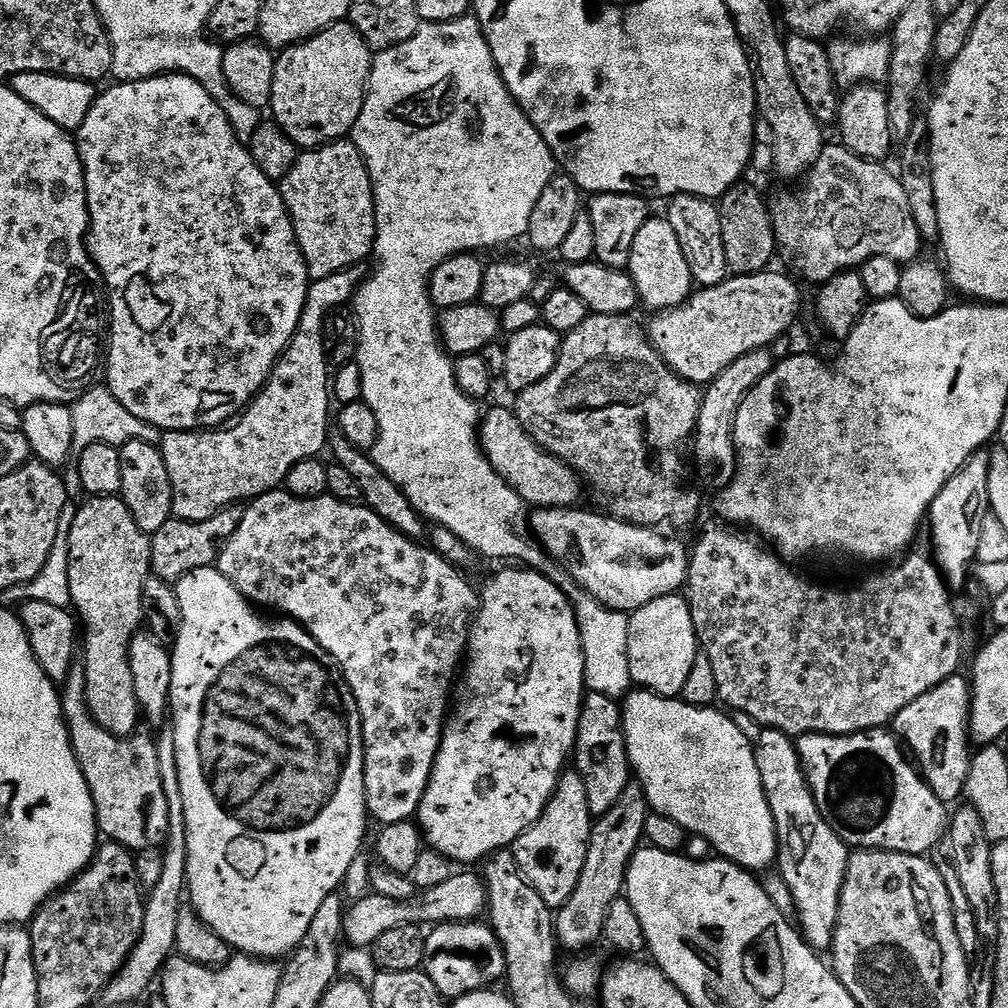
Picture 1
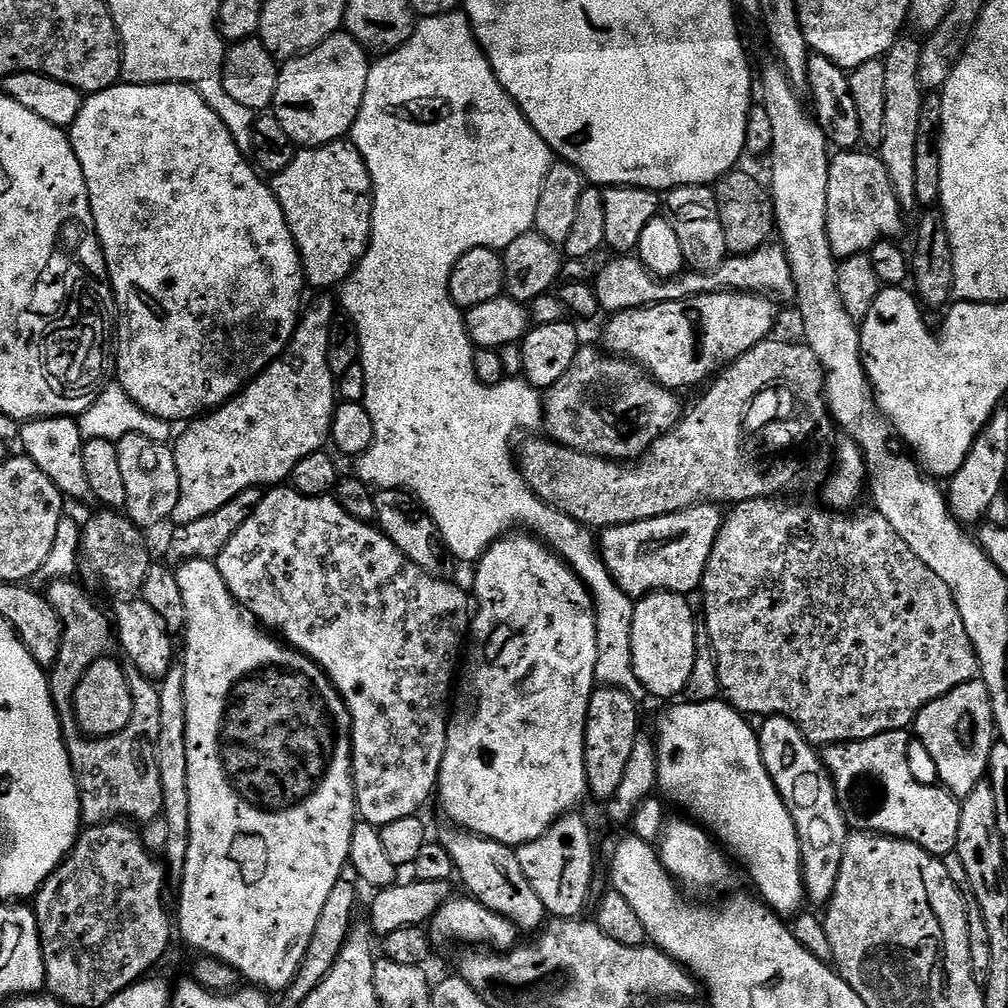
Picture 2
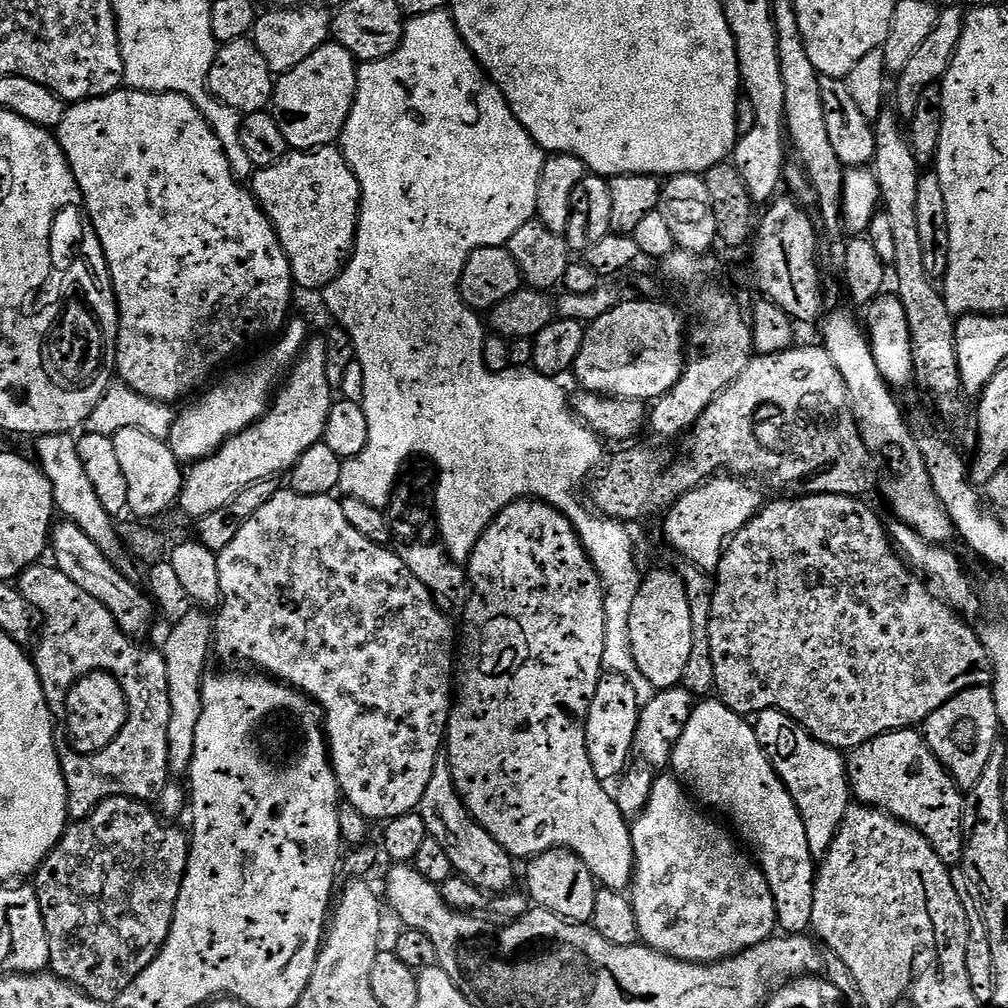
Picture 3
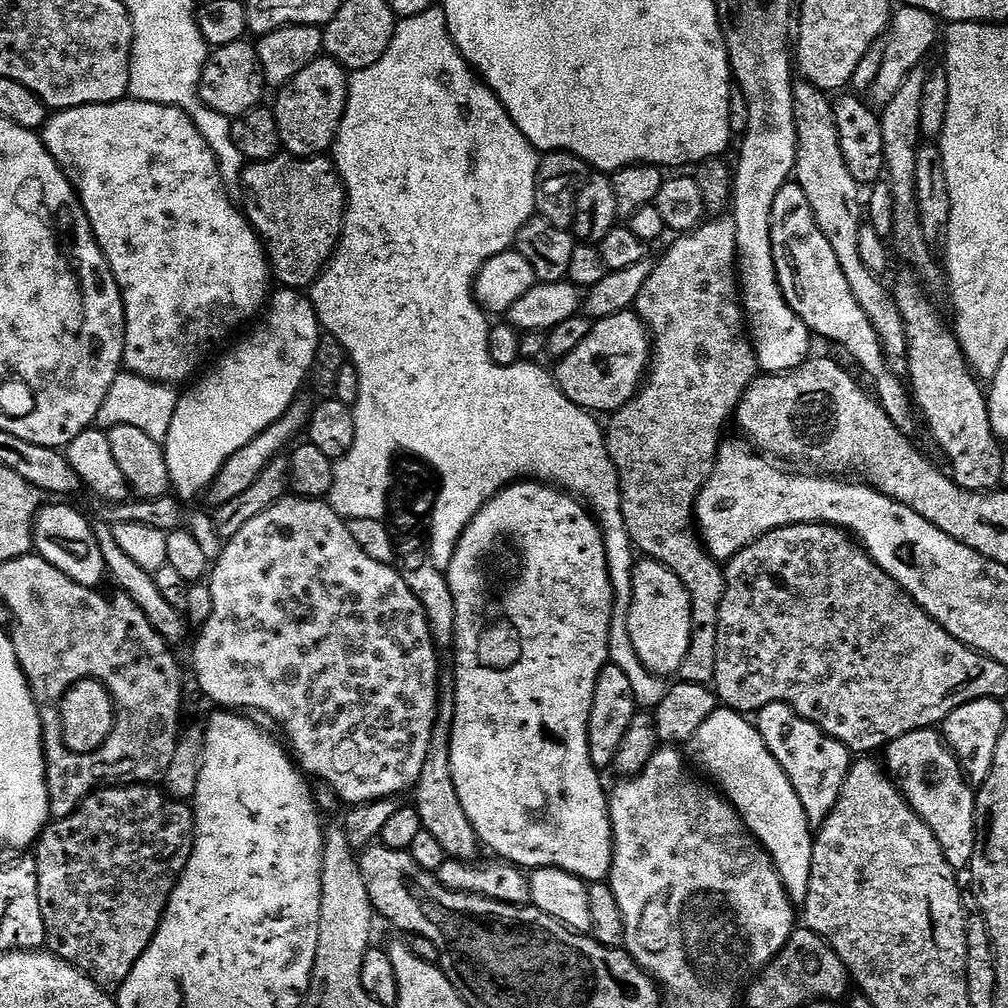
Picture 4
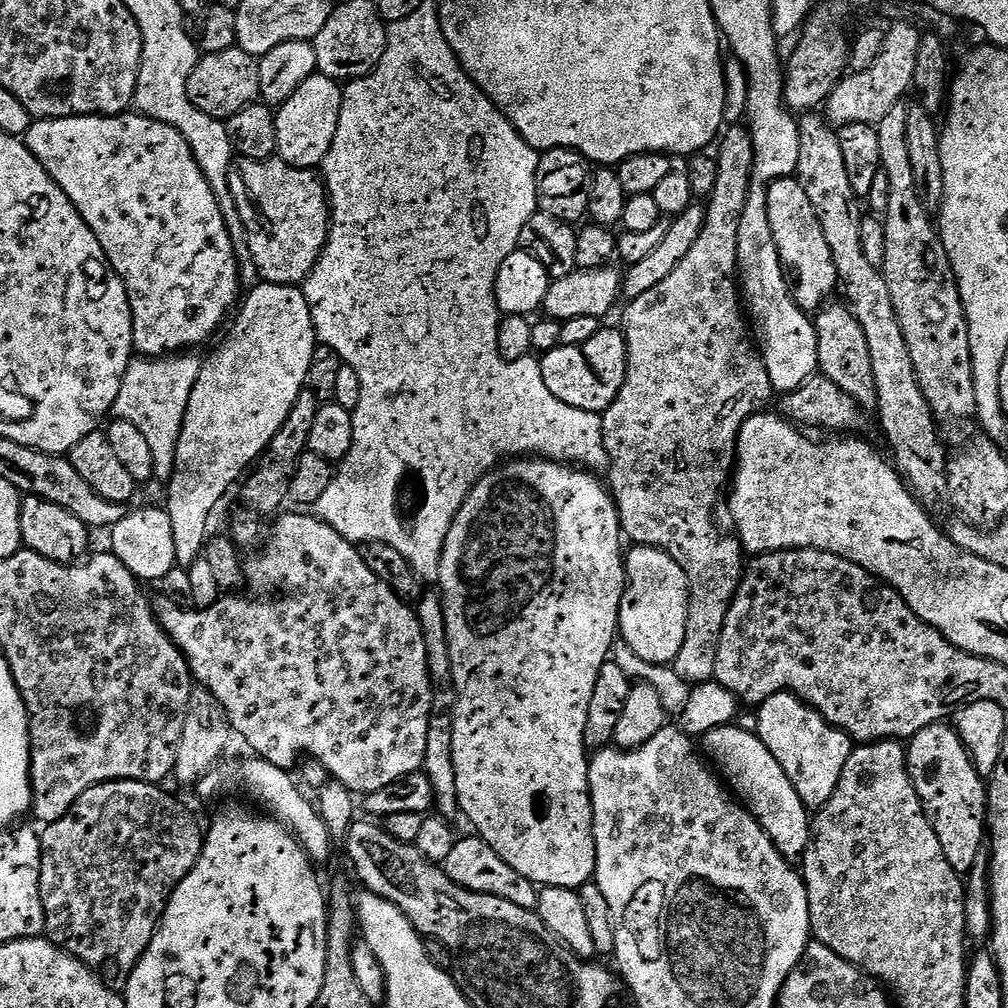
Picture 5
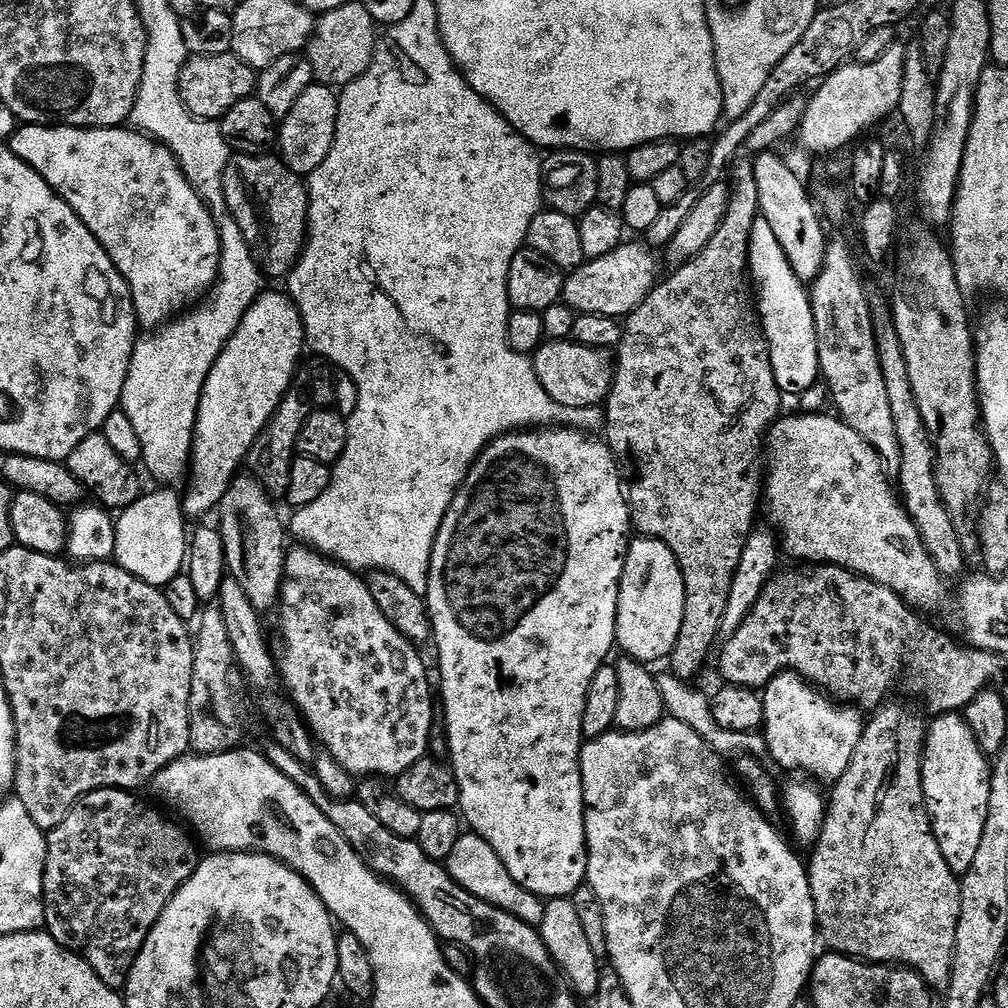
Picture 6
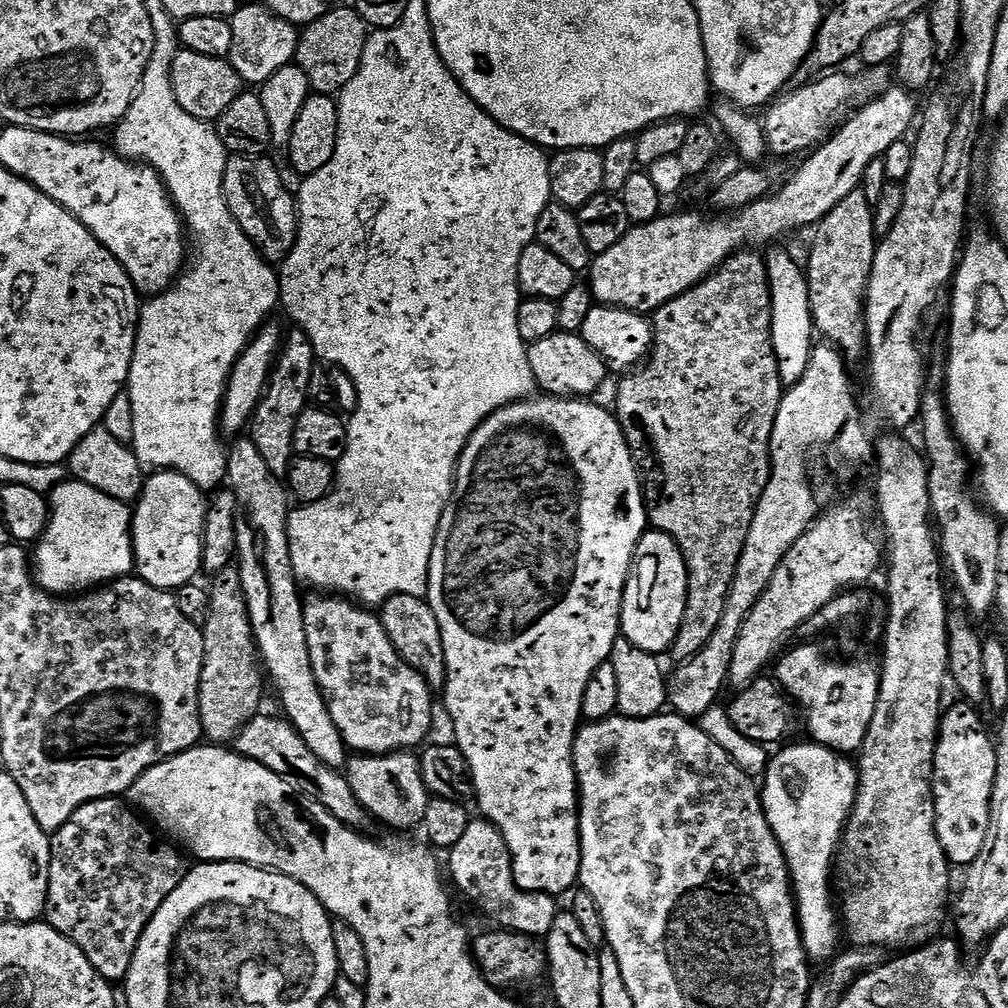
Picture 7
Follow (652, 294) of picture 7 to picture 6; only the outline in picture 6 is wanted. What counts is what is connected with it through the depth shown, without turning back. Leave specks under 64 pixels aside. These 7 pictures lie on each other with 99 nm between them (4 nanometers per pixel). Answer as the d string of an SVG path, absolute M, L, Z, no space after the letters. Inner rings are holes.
M625 242L602 258L585 260L580 267L571 269L565 275L563 303L569 304L578 314L585 312L586 314L602 314L603 316L627 318L652 293L652 289L658 283L656 256L654 253L656 252L647 243L631 244L631 242Z

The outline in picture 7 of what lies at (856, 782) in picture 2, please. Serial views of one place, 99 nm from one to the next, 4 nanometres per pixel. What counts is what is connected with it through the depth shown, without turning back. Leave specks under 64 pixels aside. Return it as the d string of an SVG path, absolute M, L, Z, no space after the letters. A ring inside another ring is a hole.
M959 702L940 717L940 734L936 738L936 753L932 763L932 797L936 807L936 833L938 842L946 854L949 865L967 866L978 858L982 842L986 838L986 826L990 822L990 794L994 790L996 773L996 746L991 735L984 733L980 716L975 707L967 702Z

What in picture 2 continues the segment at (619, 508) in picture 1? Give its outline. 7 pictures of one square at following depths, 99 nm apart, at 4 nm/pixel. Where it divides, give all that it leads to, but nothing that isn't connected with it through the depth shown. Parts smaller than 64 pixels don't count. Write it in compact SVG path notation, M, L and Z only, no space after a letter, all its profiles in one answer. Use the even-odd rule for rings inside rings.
M588 346L581 347L570 370L566 370L566 374L562 374L562 378L558 378L558 382L554 382L554 386L547 389L542 400L544 406L542 424L545 429L548 427L547 435L565 448L624 462L637 454L647 452L659 436L664 436L671 428L675 428L680 422L682 407L680 408L680 400L676 397L679 395L673 389L653 380L640 365L600 352L595 352Z

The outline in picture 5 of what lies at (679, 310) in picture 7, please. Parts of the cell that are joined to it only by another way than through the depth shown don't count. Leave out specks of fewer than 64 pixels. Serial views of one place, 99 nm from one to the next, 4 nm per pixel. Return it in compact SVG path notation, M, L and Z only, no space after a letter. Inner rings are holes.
M743 123L727 125L714 155L718 179L714 181L712 195L707 197L704 225L698 240L690 246L690 254L686 254L658 286L623 305L622 331L628 347L628 369L618 398L602 413L602 438L609 458L606 484L620 515L621 533L627 539L629 536L633 545L661 548L670 554L688 579L686 639L678 650L678 658L672 660L670 670L689 686L704 684L714 677L722 626L726 626L726 614L742 575L742 545L735 535L727 536L716 525L716 503L734 468L736 439L742 422L755 416L774 396L770 374L742 307L736 267L738 222L742 222L742 210L752 185L754 138L751 128Z

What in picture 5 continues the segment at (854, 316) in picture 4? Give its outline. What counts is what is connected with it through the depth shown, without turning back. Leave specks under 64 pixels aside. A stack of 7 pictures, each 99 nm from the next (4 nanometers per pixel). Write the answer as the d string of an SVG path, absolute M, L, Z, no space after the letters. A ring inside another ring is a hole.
M796 178L775 180L768 187L768 209L774 242L790 281L794 302L803 312L815 313L824 307L831 297L828 295L838 288L834 258L830 254L830 246L826 246L826 234L822 234L818 214L814 206L810 206L810 198L806 198L806 190L802 190L800 181Z

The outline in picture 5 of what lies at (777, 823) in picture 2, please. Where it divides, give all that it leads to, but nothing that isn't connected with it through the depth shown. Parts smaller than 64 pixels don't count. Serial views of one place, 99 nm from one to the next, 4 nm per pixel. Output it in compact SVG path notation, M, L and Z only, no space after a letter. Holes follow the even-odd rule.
M736 727L715 728L707 732L702 737L703 755L714 765L715 771L736 799L760 823L762 830L766 830L776 849L790 862L799 861L810 839L809 809L804 807L802 798L798 798L798 790L794 790L790 778L786 778L786 770L778 766L778 758L766 750L755 731L748 729L747 732L744 728Z

